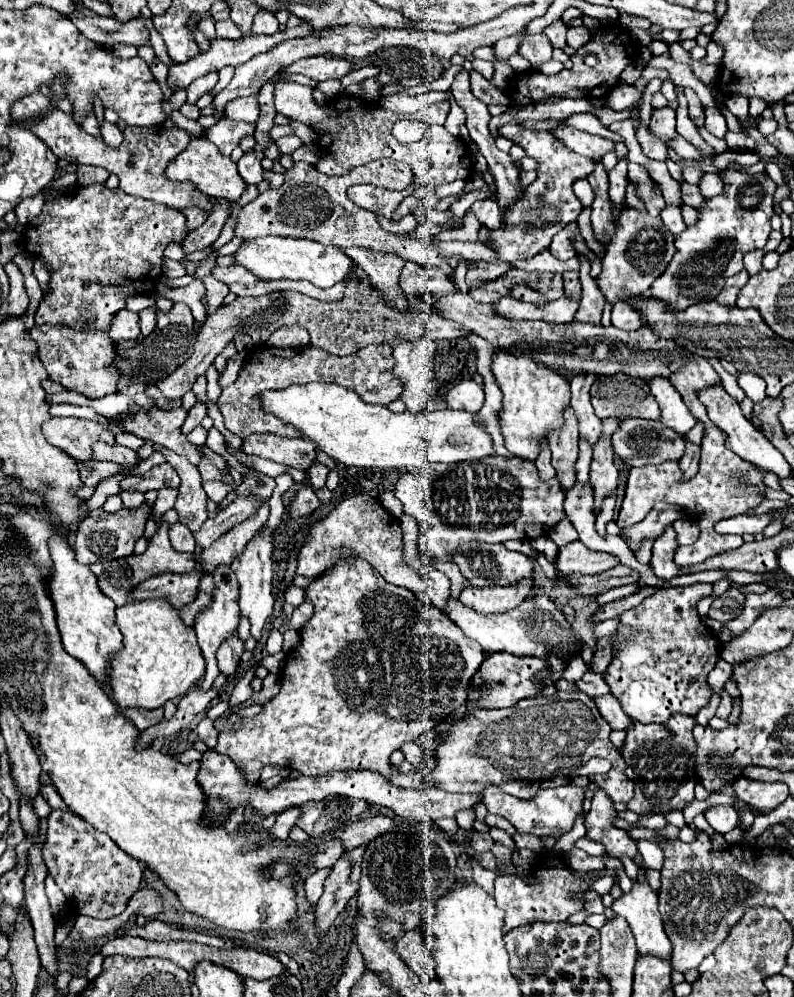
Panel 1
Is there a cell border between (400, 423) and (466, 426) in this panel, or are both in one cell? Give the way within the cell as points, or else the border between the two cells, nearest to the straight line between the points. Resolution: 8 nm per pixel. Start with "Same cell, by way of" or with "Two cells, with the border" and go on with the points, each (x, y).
Same cell, by way of (433, 433)

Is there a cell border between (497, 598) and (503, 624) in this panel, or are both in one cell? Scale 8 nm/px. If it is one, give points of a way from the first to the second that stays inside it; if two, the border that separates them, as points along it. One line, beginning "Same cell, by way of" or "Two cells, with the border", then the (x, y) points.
Two cells, with the border (459, 598), (466, 607), (477, 611), (481, 616), (497, 616), (497, 614), (511, 612), (512, 609), (519, 607), (528, 598)

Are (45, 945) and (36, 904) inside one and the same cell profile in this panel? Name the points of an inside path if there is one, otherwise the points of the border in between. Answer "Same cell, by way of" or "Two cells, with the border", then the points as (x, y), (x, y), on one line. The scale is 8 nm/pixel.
Same cell, by way of (43, 942)

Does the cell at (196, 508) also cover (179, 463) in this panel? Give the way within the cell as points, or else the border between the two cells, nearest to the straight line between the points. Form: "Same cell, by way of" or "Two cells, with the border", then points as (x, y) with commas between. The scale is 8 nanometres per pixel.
Same cell, by way of (194, 490)

